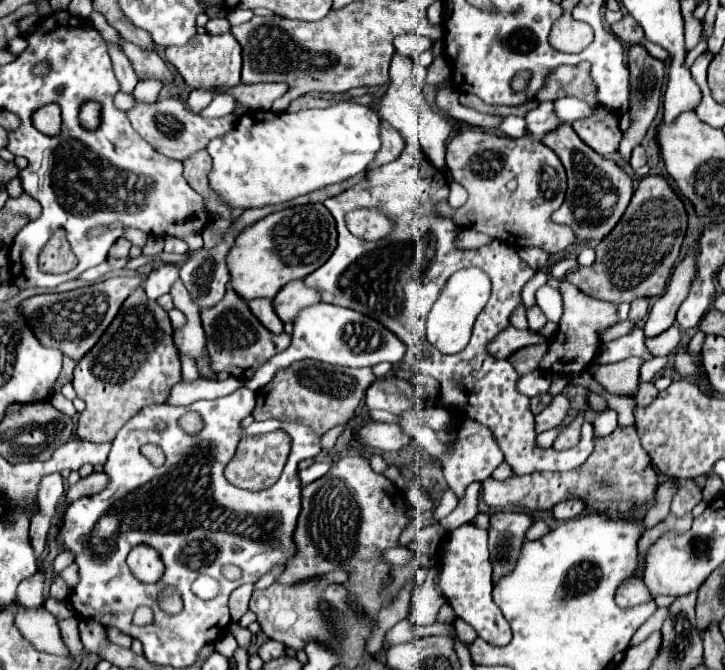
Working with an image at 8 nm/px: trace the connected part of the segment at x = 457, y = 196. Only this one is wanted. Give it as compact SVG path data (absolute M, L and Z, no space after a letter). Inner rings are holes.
M457 182L449 183L449 206L458 209L465 204L465 200L467 200L467 192Z

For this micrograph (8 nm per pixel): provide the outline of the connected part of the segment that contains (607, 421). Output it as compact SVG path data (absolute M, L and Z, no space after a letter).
M611 408L603 410L603 412L597 414L597 418L593 420L595 434L599 434L599 436L611 434L611 430L615 430L615 426L617 426L617 412L611 410Z

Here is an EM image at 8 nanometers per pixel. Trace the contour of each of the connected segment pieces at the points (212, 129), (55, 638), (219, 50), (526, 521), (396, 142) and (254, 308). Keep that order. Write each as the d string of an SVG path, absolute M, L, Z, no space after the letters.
M175 98L157 100L155 104L137 102L135 108L131 108L127 112L127 116L129 116L131 126L141 134L141 138L145 138L159 154L163 154L167 158L173 158L177 162L185 162L197 150L205 148L211 138L221 136L235 126L235 116L233 114L223 116L223 118L215 118L215 120L207 120L207 118L201 118L199 114L191 112L189 108L185 108L185 104L181 104Z
M19 606L19 614L15 622L19 624L19 630L23 632L23 636L29 642L33 642L33 646L37 646L39 650L45 650L51 654L67 654L67 648L59 638L57 618L53 618L53 614L49 614L45 608L29 610Z
M197 34L191 42L183 46L165 48L165 60L175 66L189 86L199 86L203 90L229 90L241 82L241 46L233 34Z
M495 512L489 520L489 552L493 564L493 584L513 572L521 546L525 544L525 532L533 524L533 518L523 512Z
M381 126L381 142L383 142L381 150L379 150L379 154L375 156L375 162L369 168L379 168L379 166L395 160L405 146L405 140L397 130L383 128L383 126Z
M255 298L249 302L249 306L251 306L251 312L263 322L263 326L267 326L267 330L271 330L273 334L283 332L283 322L279 322L279 316L275 314L271 298Z

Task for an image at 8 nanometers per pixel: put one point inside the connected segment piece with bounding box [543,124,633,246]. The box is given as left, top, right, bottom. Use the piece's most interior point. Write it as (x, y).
(599, 192)

